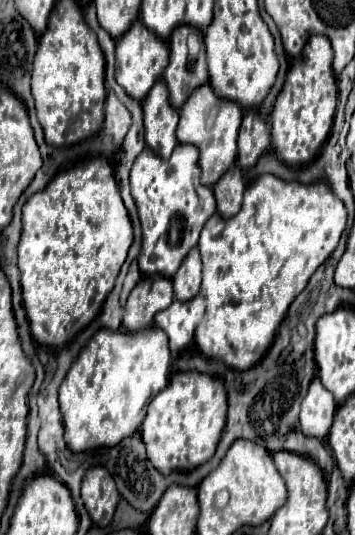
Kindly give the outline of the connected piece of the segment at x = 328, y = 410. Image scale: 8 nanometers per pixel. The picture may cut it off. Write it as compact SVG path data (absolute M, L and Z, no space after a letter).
M314 376L308 388L306 398L300 406L300 426L306 436L326 438L328 430L332 426L332 418L336 412L336 400L334 396L322 386L320 378Z

